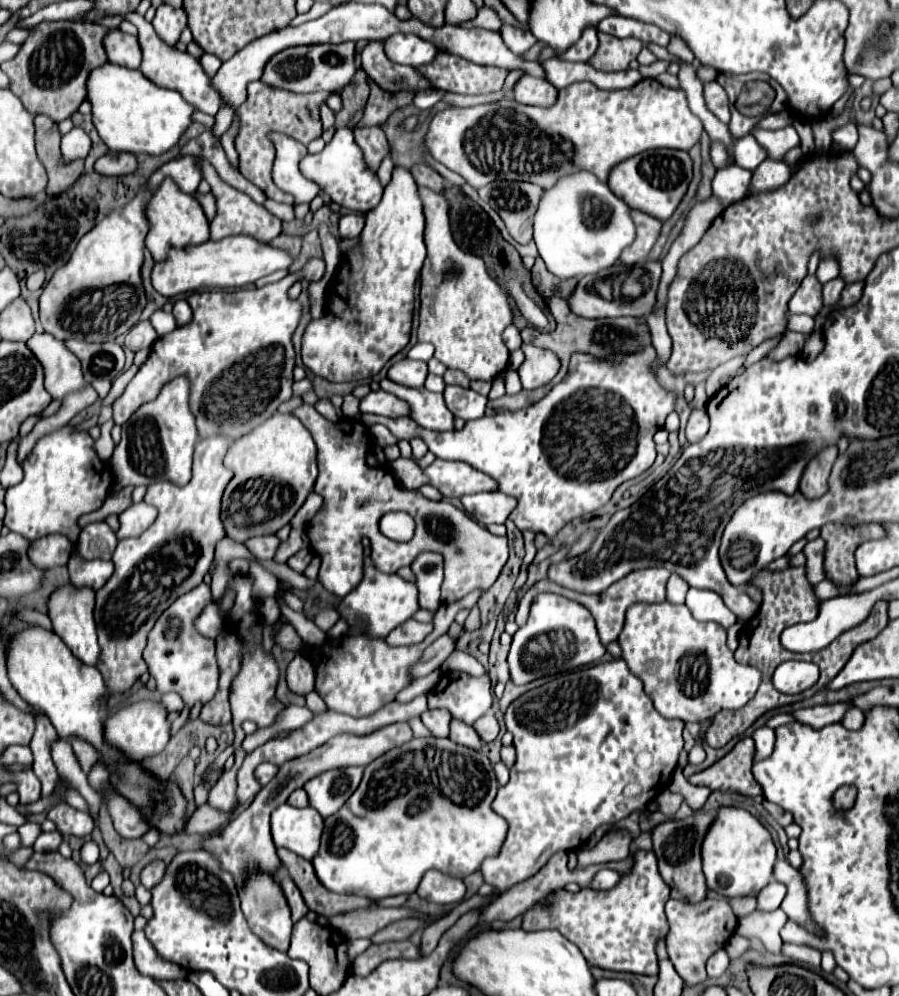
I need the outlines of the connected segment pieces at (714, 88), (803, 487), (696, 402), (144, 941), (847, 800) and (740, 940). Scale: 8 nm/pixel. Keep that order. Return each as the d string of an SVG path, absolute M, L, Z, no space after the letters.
M716 80L704 84L704 100L706 100L706 106L710 108L710 112L728 124L728 120L730 120L728 96L726 96L726 90Z
M826 446L806 464L806 470L800 478L800 492L806 498L818 498L826 492L828 474L830 474L830 468L832 468L832 462L836 460L836 456L838 456L838 448Z
M702 382L702 384L698 384L698 386L694 388L694 400L690 402L690 408L692 408L692 410L706 408L706 402L708 402L708 396L706 396L706 392L704 392L704 382Z
M144 932L132 934L132 952L134 952L134 964L136 970L144 976L150 976L154 980L178 980L184 978L184 968L164 960L156 948L150 944L150 940L144 936Z
M842 786L836 794L834 794L834 806L848 810L852 808L852 802L856 798L856 788L854 786Z
M734 934L724 948L726 948L726 952L730 954L730 958L736 958L736 956L744 954L744 952L750 948L750 938L744 938L744 936L740 936L740 934Z

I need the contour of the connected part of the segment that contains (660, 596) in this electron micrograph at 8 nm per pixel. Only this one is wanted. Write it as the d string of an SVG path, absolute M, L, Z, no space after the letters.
M644 568L644 570L636 570L624 578L620 578L618 582L614 582L608 590L600 592L600 594L580 594L580 592L574 592L574 590L568 590L568 588L562 588L550 580L540 580L538 584L534 584L526 594L524 598L520 600L518 604L518 610L515 610L515 621L518 626L524 626L526 620L528 620L528 608L532 606L534 598L542 592L552 592L552 594L560 594L564 598L570 598L582 606L586 606L590 610L590 614L594 616L596 620L596 626L598 626L598 634L600 634L600 640L602 644L608 644L612 640L616 640L620 636L620 630L624 626L624 616L626 616L626 610L628 606L636 604L636 602L646 602L646 604L652 604L652 602L664 602L666 600L666 582L668 582L668 576L670 572L664 570L664 568Z

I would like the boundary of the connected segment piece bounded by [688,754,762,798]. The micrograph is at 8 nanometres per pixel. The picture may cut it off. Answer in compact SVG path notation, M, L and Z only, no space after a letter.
M726 754L718 762L714 762L710 768L692 774L688 778L690 784L706 786L710 790L722 790L722 792L738 792L742 796L760 796L760 784L754 780L750 768L752 768L754 754Z

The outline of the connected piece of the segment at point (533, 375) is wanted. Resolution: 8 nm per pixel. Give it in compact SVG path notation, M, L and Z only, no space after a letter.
M522 344L522 352L524 352L524 362L520 366L520 380L522 380L522 388L532 390L538 388L542 384L548 384L560 370L560 360L554 352L544 350L544 348L536 348L532 344Z

